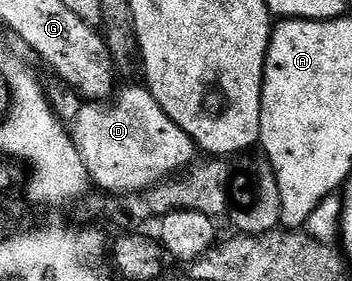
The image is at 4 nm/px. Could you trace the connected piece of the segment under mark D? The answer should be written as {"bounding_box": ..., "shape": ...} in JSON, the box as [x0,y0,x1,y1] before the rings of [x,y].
{"bounding_box":[54,83,198,195],"shape":[[[128,83],[124,87],[107,103],[82,103],[81,98],[75,95],[54,101],[55,112],[70,123],[72,141],[78,155],[82,155],[91,184],[108,195],[149,189],[151,185],[158,185],[187,170],[198,157],[196,144],[190,135],[186,135],[186,131],[182,131],[182,127],[178,127],[162,107],[158,107],[147,87],[140,83]]]}

